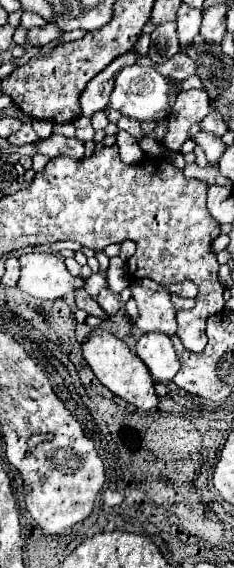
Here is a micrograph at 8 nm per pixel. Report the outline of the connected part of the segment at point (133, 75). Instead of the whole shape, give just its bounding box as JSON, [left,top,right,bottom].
[108,64,168,122]

